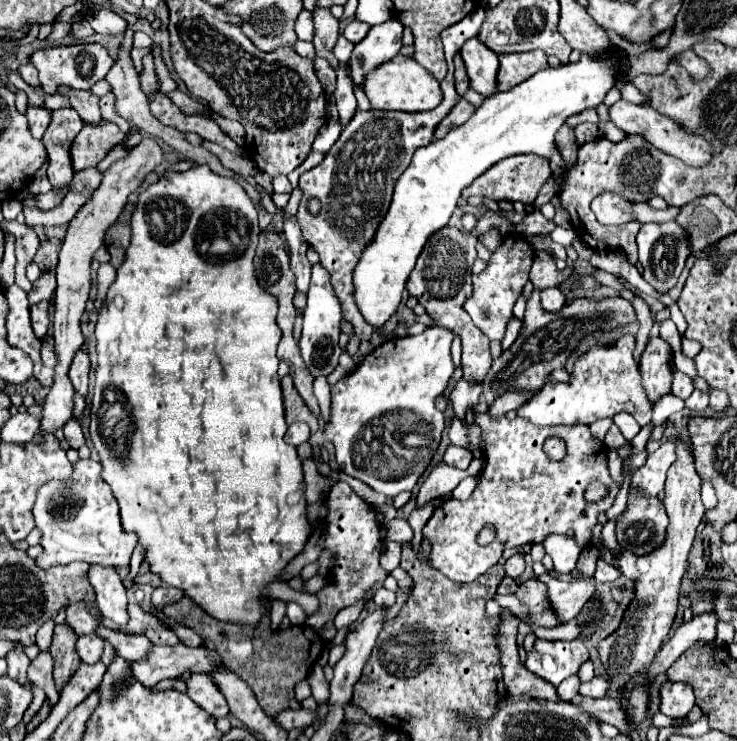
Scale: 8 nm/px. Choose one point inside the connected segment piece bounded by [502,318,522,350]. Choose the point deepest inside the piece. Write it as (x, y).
(513, 328)

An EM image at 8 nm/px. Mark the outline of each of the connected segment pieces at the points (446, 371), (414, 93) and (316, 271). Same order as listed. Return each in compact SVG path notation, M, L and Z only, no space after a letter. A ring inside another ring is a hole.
M432 326L416 336L386 340L382 346L374 348L352 374L332 386L330 422L324 426L324 440L332 442L338 468L344 474L362 480L384 496L396 496L416 486L432 462L444 432L444 414L436 410L434 400L446 390L454 372L454 362L450 356L452 338L454 334L448 328Z
M396 54L392 60L380 64L380 68L368 72L364 76L364 92L374 110L422 112L436 108L442 100L442 90L438 80L430 72L426 72L420 64L416 64L414 58L406 58L402 54Z
M314 264L312 266L312 282L310 282L310 290L308 290L308 306L304 310L302 338L298 342L302 358L308 366L308 370L312 372L312 376L320 376L320 374L328 376L336 368L338 356L342 354L342 350L338 346L340 322L342 322L342 306L340 306L336 292L332 290L330 274L326 268L322 268L322 264Z

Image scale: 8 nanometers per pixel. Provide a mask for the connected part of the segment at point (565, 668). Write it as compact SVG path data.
M580 638L570 642L536 640L534 650L526 656L526 668L558 686L564 678L576 674L580 664L586 660L588 650Z

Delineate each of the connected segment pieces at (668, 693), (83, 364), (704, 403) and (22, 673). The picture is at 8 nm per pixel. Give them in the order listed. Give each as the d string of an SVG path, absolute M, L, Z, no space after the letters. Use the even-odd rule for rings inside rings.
M666 682L660 688L660 696L662 696L660 712L670 718L684 718L694 706L692 686L684 682Z
M78 352L70 368L70 380L76 392L80 392L82 396L88 394L88 374L90 374L90 358L84 352Z
M694 390L692 396L686 400L686 408L702 412L704 408L708 408L708 394L706 392L700 392L700 390Z
M14 642L14 648L6 654L6 660L8 660L8 676L12 676L14 680L24 680L28 682L26 678L26 670L30 666L30 660L28 656L24 654L24 644L20 642Z

